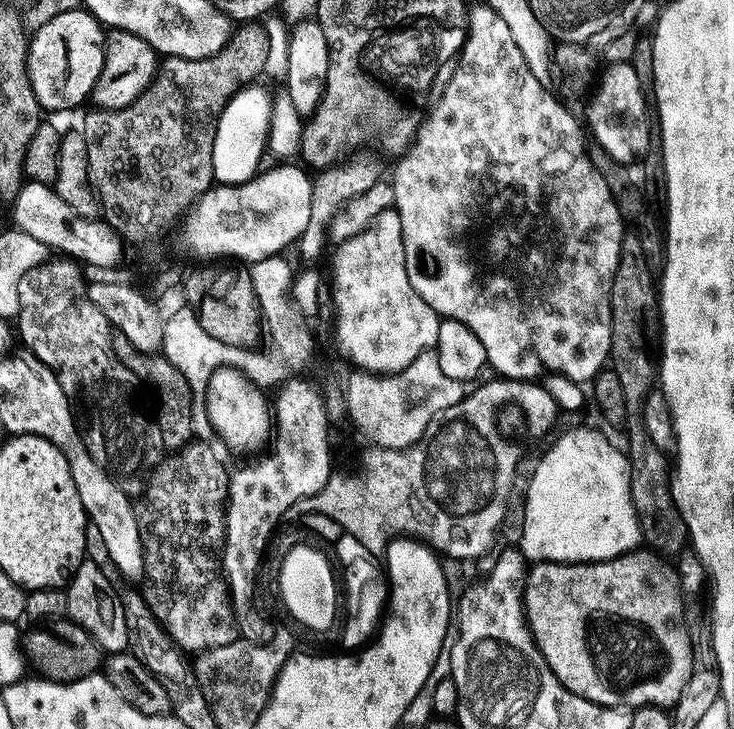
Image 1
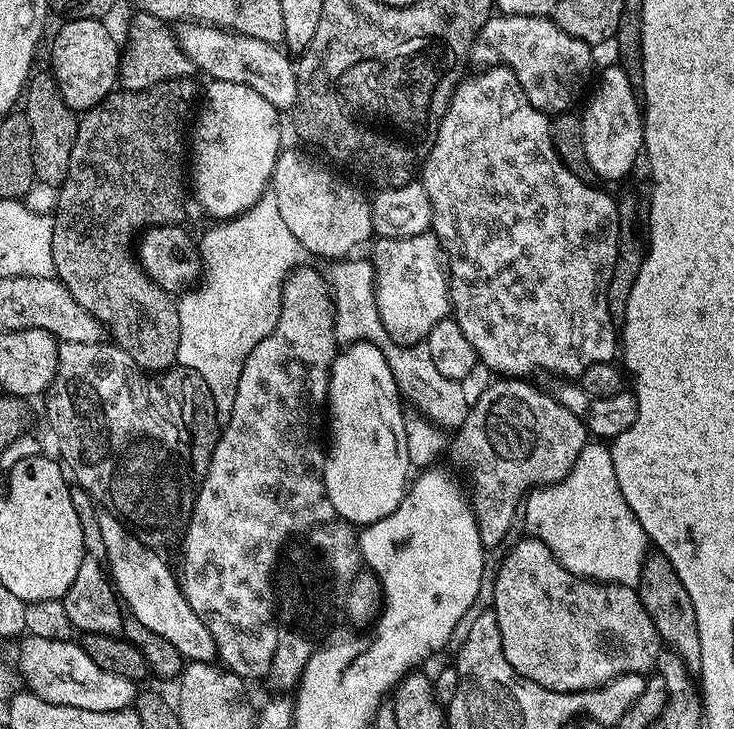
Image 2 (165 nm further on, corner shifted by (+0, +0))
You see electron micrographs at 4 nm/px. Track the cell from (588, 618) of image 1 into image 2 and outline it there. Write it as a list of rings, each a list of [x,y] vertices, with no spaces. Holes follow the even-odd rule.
[[[524,538],[506,554],[502,566],[498,570],[498,582],[494,582],[494,598],[491,611],[498,618],[498,630],[502,638],[502,654],[506,654],[506,662],[514,666],[520,676],[530,678],[530,682],[538,682],[538,686],[546,686],[546,690],[555,692],[590,692],[594,688],[601,688],[626,674],[648,674],[655,669],[656,660],[662,651],[662,641],[646,606],[640,601],[639,591],[627,584],[609,584],[593,580],[586,576],[576,576],[570,570],[562,567],[550,554],[550,550],[540,540]]]

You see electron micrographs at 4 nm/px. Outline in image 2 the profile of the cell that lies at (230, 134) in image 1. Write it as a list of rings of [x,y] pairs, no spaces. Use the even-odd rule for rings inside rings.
[[[209,79],[208,89],[202,96],[208,101],[200,112],[196,133],[190,136],[190,180],[196,183],[196,200],[212,216],[231,218],[239,216],[248,208],[253,208],[269,185],[276,169],[277,156],[282,151],[280,144],[280,120],[278,110],[250,86],[238,82]]]

